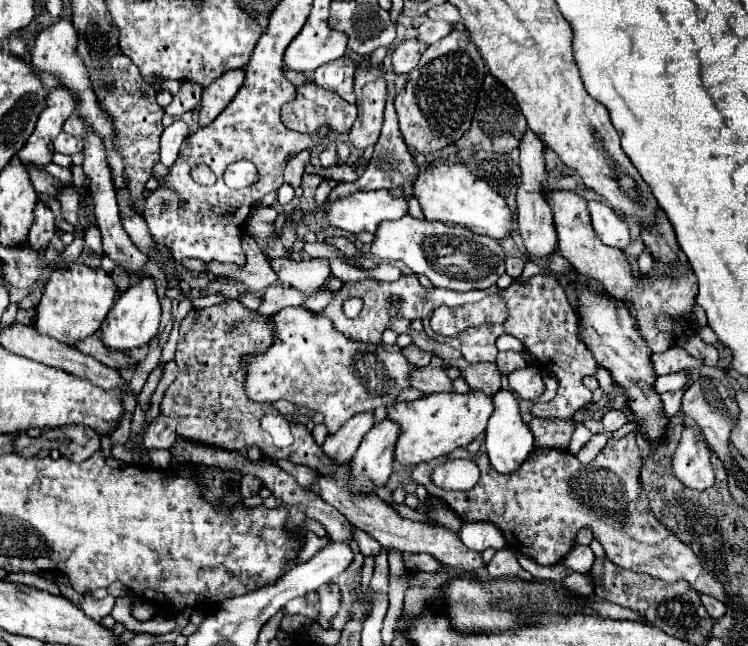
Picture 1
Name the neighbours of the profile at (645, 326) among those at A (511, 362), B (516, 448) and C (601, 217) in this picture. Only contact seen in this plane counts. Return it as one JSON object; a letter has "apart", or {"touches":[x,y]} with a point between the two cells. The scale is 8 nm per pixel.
{"A":"apart","B":"apart","C":{"touches":[597,235]}}

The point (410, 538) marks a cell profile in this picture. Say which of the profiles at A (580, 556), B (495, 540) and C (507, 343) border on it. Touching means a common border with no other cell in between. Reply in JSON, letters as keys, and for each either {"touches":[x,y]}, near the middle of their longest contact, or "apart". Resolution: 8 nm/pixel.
{"A":"apart","B":{"touches":[467,546]},"C":"apart"}

